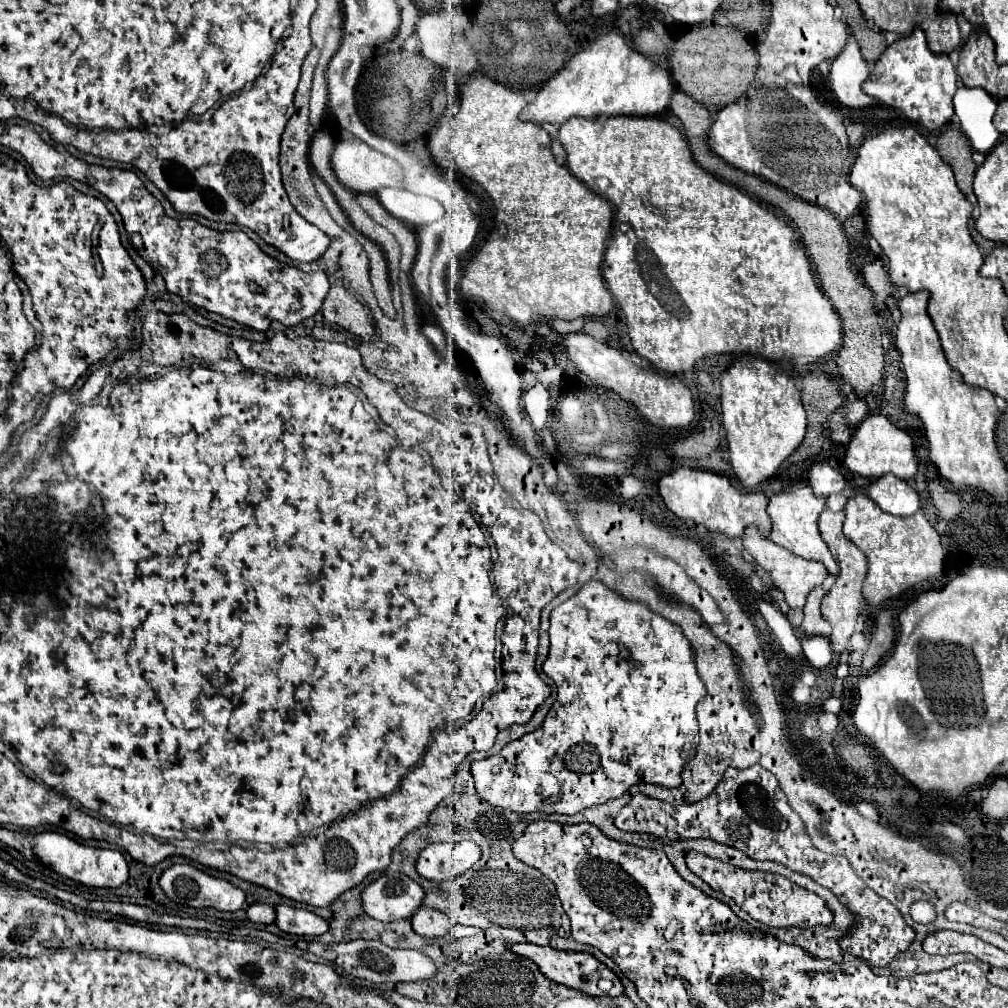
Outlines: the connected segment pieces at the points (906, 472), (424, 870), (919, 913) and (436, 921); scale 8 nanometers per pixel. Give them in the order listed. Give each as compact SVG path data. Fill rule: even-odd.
M870 415L866 417L852 433L846 457L844 457L846 467L860 475L860 477L882 477L886 473L894 473L898 479L912 479L916 475L916 455L914 455L914 445L912 439L906 431L894 427L884 415Z
M474 841L432 843L422 849L416 871L430 881L450 881L468 871L480 859L480 847Z
M916 901L910 909L910 915L916 923L932 923L934 921L934 909L928 901Z
M420 907L414 915L412 915L412 929L426 939L434 939L434 937L444 937L450 929L452 923L448 919L446 913L436 911L436 909L428 909L428 907Z

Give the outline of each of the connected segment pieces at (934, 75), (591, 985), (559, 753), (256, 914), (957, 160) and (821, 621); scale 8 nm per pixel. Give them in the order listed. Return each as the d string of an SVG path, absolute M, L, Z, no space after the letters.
M914 29L910 35L896 39L880 55L874 65L874 71L880 73L878 79L864 81L864 93L880 99L882 103L900 109L910 121L920 123L928 131L944 127L952 117L952 95L956 93L956 69L946 53L932 53L928 49L922 29Z
M516 943L516 945L512 945L512 951L518 953L518 955L524 955L528 959L532 959L548 979L552 979L556 983L562 983L566 987L572 987L576 991L582 991L586 995L602 995L602 989L598 989L600 977L602 979L612 979L612 983L614 983L612 989L608 991L608 997L620 997L620 995L624 995L624 985L620 983L620 979L604 963L600 963L590 953L558 951L558 949L552 949L552 947L542 947L542 945L532 945L532 943Z
M588 581L586 585L582 585L582 589L574 597L570 597L566 603L558 605L550 613L550 653L548 653L548 659L544 661L542 669L556 683L558 697L556 697L554 705L550 707L550 711L548 711L540 729L526 733L520 741L508 743L500 753L472 763L472 777L476 781L476 791L482 799L486 799L488 803L498 805L502 809L516 811L516 813L532 813L532 811L546 811L548 809L548 813L576 815L576 813L580 813L588 807L602 805L608 799L616 799L616 797L624 795L636 783L656 783L656 785L662 785L662 787L668 787L668 789L678 787L682 783L682 769L690 761L684 755L686 753L692 755L690 749L696 747L692 743L692 739L698 733L696 705L706 697L706 685L702 683L702 679L696 671L694 647L684 637L684 633L678 625L672 627L672 623L668 623L662 615L652 613L646 603L630 601L630 599L622 597L618 591L606 587L602 581Z
M256 903L248 907L248 919L254 923L262 923L262 925L270 925L276 921L276 909L272 905L266 903Z
M944 129L938 135L936 151L954 169L960 191L964 195L970 195L976 163L972 161L972 147L968 145L968 139L958 129Z
M814 587L808 593L808 599L804 605L804 621L802 621L802 631L806 635L826 635L826 637L830 635L830 623L820 613L820 601L824 593L826 593L824 587Z

